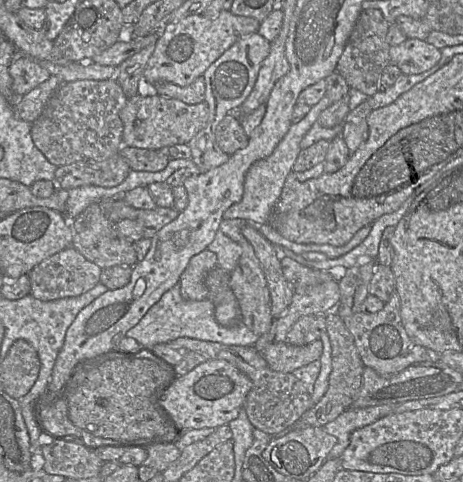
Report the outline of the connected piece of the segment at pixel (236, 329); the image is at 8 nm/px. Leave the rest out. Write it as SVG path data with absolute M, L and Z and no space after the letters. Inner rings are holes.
M179 282L166 291L137 325L127 331L126 337L135 339L141 346L153 348L159 343L169 343L178 338L193 338L202 341L251 347L259 336L253 333L242 321L231 326L222 326L215 319L215 307L211 300L186 300L181 295Z

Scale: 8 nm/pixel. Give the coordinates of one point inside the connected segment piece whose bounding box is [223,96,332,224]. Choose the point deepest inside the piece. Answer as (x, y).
(264, 181)

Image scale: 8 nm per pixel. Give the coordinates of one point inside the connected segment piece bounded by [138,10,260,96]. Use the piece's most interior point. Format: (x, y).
(185, 49)

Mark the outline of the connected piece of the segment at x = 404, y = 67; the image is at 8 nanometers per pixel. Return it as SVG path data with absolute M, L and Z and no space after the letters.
M407 38L389 50L391 64L396 65L404 75L423 73L435 66L441 56L441 49L416 38Z

